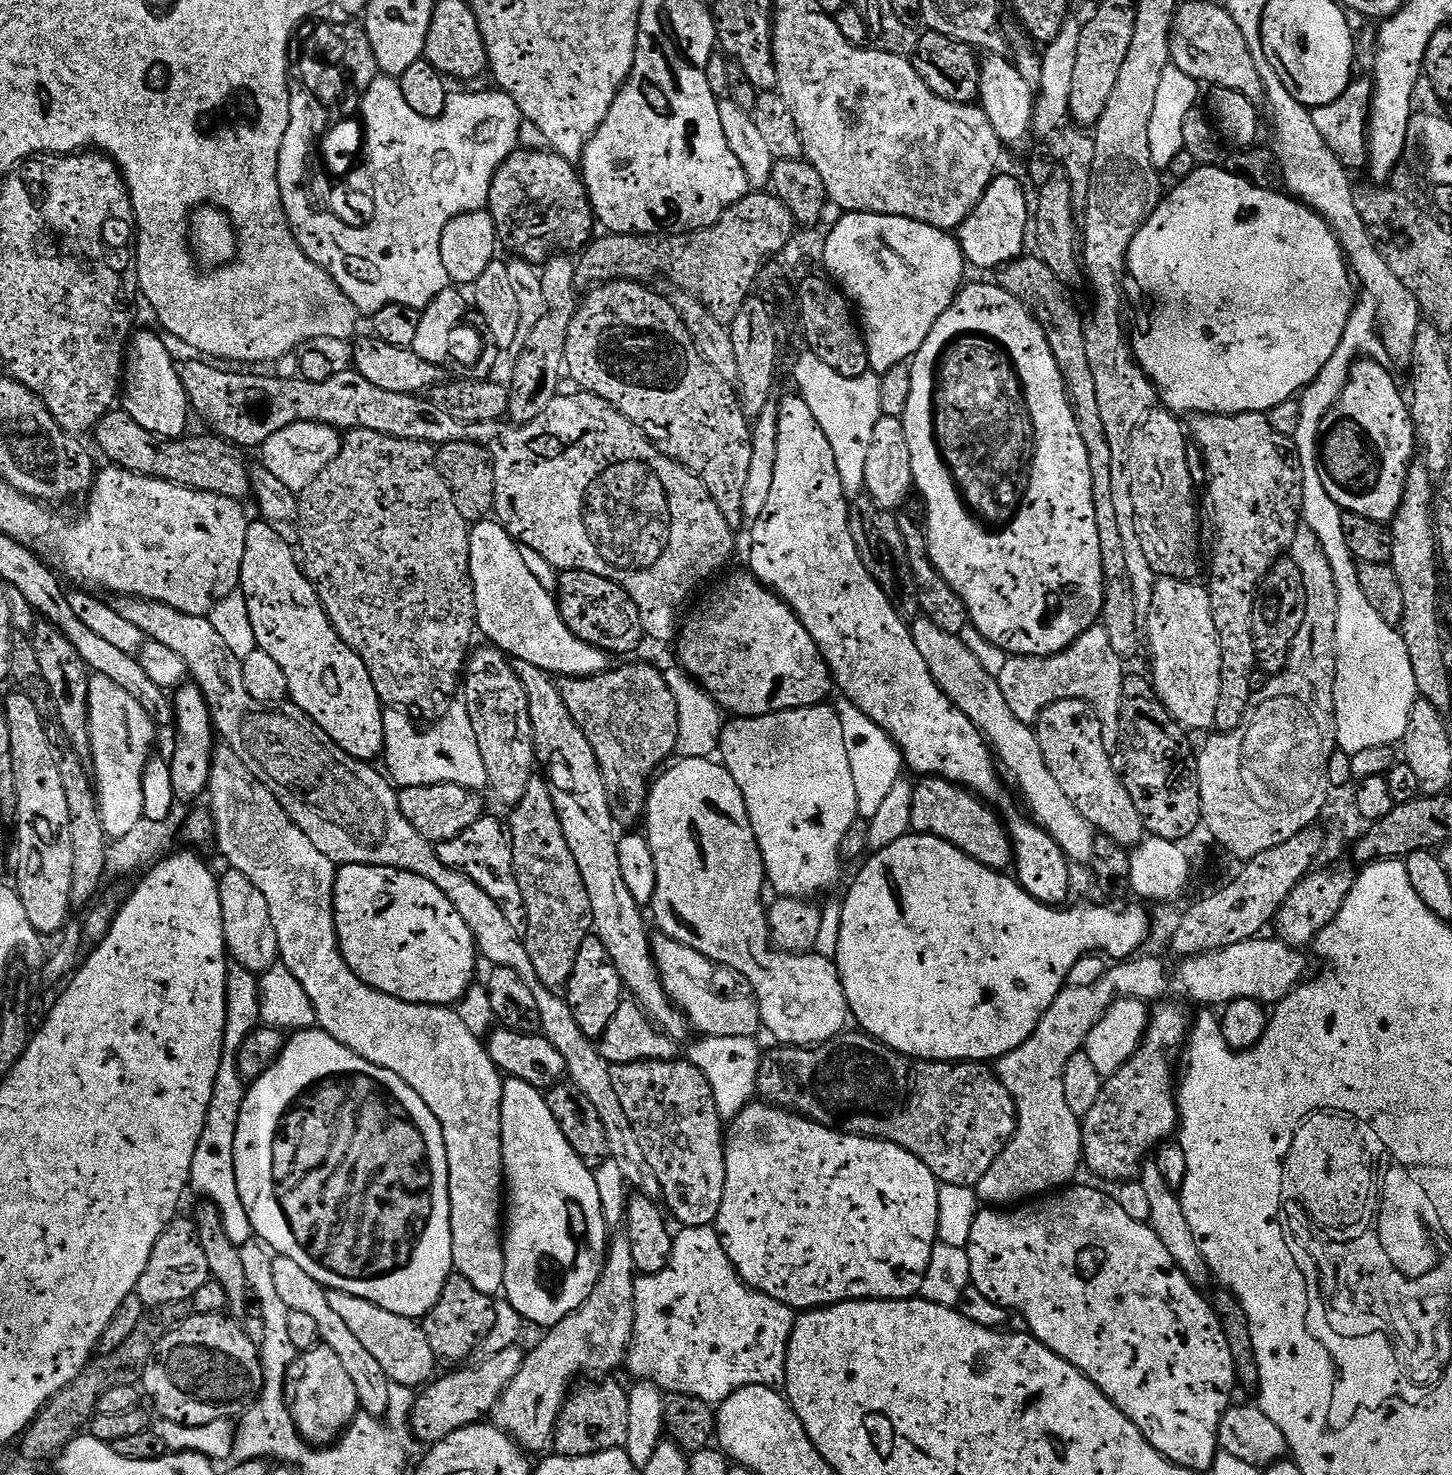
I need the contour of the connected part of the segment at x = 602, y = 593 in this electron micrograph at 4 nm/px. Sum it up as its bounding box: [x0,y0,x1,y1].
[558,572,645,657]

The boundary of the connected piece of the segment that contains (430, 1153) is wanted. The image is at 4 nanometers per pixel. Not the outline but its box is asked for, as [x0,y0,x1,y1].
[234,1030,453,1318]

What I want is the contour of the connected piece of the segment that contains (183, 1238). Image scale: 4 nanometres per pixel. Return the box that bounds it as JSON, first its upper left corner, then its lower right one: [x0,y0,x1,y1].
[135,1218,209,1310]

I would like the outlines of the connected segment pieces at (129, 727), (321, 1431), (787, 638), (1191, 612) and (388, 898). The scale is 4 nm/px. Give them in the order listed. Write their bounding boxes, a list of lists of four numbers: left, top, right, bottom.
[[88,675,158,841],[288,1346,361,1446],[678,571,834,718],[1146,576,1222,730],[334,864,478,1006]]

